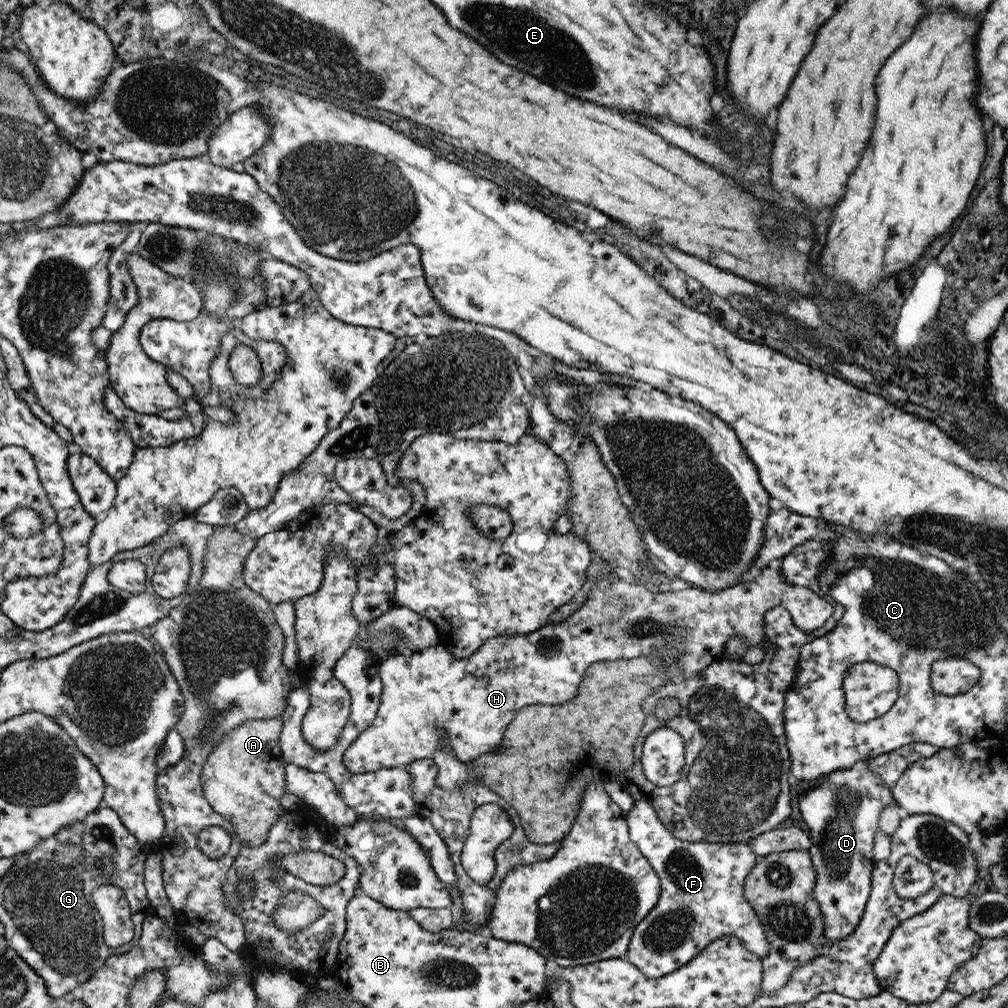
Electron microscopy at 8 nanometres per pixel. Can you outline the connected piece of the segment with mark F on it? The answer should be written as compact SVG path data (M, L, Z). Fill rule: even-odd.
M644 800L634 802L626 820L629 838L648 860L660 882L660 899L657 906L634 928L625 955L628 961L637 966L647 978L658 979L678 971L678 968L688 964L700 951L722 936L736 936L738 940L742 940L746 950L754 952L760 959L768 956L770 943L764 934L760 919L744 897L746 876L750 875L758 860L749 843L709 844L680 841L662 824L654 807Z

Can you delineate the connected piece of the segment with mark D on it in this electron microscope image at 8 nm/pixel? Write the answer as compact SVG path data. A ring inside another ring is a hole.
M864 759L848 769L832 772L818 786L820 792L841 794L808 792L800 802L802 818L810 828L812 845L808 852L816 870L813 898L826 924L826 947L850 936L862 919L870 899L871 875L876 864L873 847L874 836L879 830L880 812L894 804L891 786L884 785L882 779L870 769L870 762L872 759Z

